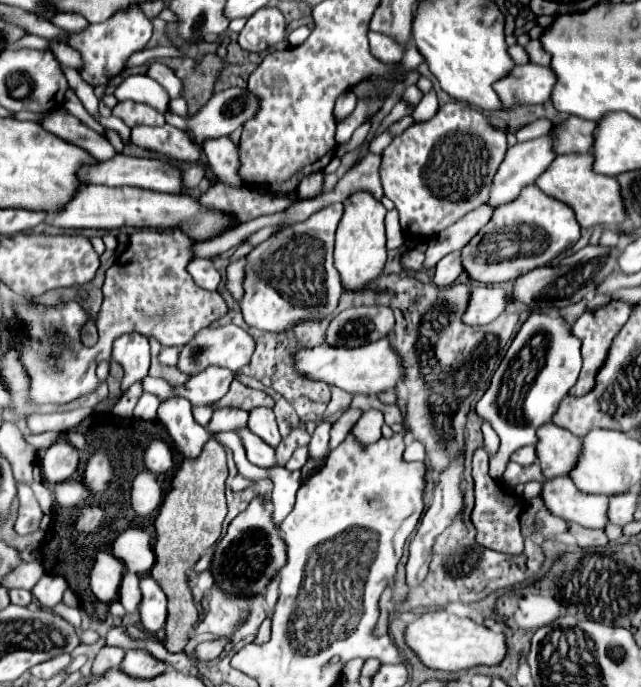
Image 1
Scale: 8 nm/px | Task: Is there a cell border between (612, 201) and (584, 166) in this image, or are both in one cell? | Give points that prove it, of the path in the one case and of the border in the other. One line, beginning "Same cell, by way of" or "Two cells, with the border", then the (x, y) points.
Same cell, by way of (592, 186)

